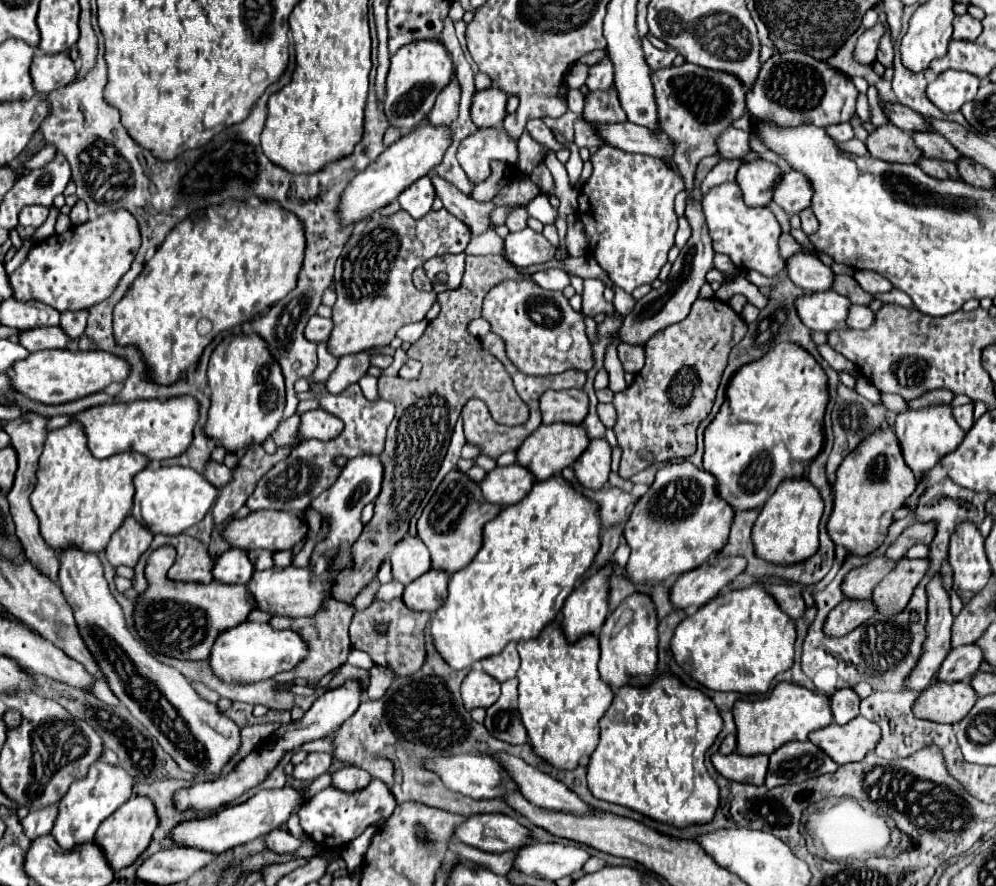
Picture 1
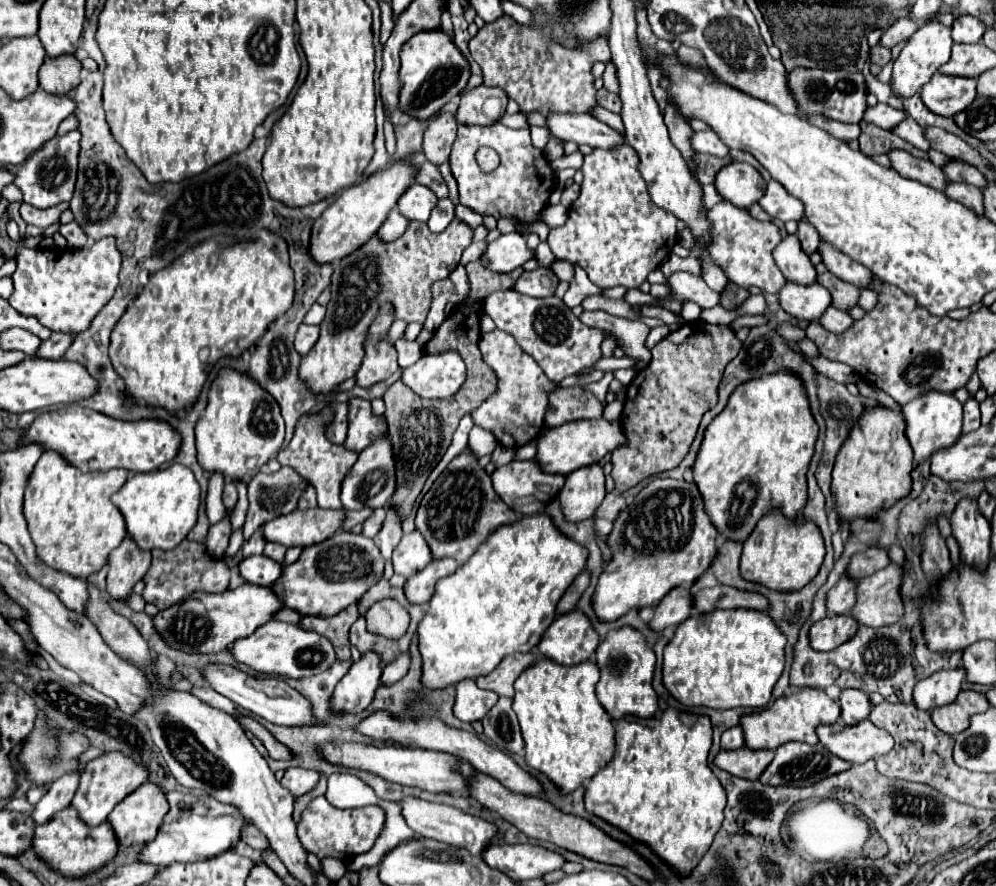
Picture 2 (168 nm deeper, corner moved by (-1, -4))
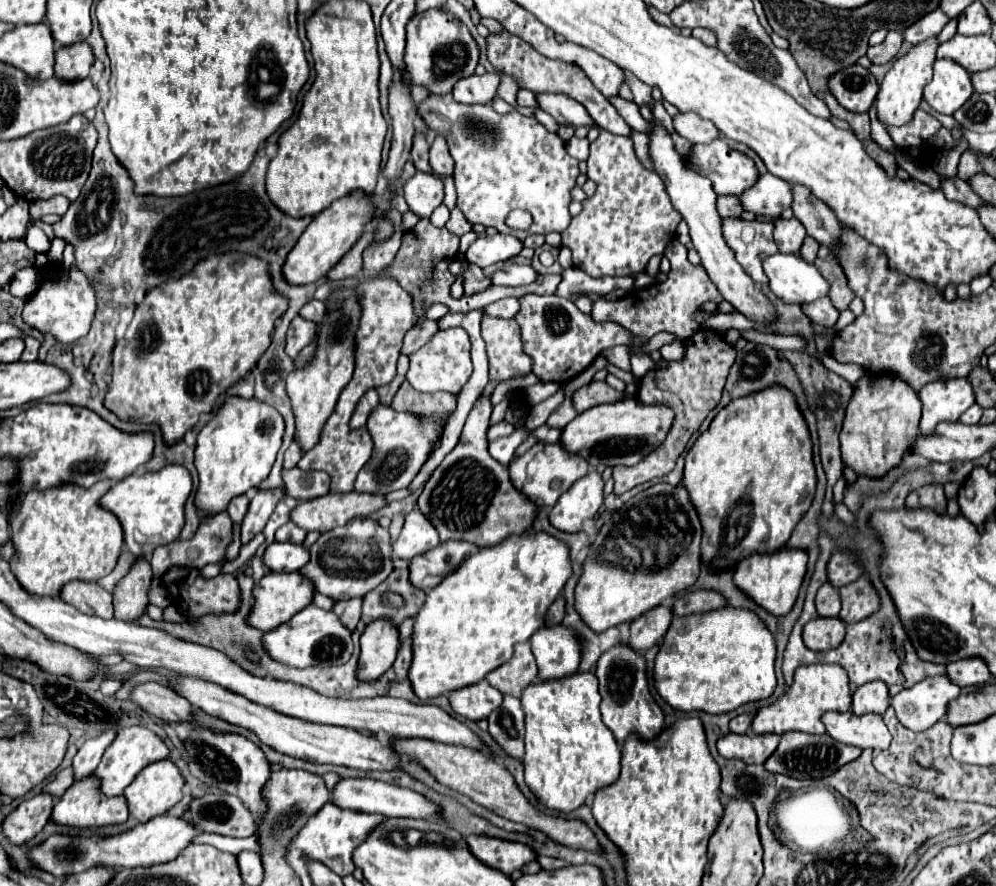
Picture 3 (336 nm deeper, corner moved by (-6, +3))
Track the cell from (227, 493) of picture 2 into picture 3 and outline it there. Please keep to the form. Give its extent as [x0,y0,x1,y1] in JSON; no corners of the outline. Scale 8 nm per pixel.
[228,495,250,525]

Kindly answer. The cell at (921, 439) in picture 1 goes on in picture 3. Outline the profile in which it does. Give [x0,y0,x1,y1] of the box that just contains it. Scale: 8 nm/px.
[918,377,976,433]

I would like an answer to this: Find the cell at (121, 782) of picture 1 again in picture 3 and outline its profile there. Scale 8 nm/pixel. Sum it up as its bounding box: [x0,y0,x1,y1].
[94,725,170,797]

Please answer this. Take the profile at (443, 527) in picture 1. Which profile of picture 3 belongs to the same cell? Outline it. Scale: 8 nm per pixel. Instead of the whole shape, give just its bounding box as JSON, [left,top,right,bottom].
[418,397,538,547]

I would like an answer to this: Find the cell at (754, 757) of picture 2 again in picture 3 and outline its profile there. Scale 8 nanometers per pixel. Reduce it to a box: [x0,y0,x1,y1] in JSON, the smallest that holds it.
[718,733,778,763]

